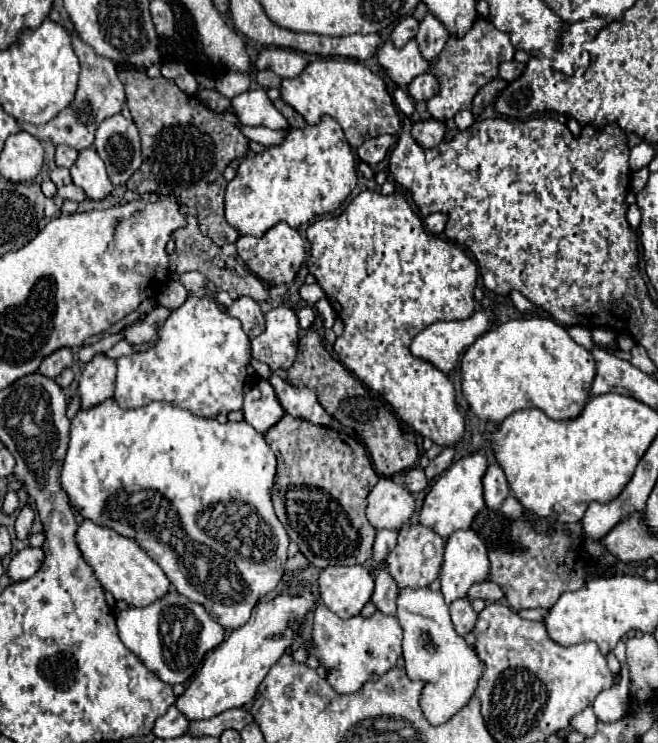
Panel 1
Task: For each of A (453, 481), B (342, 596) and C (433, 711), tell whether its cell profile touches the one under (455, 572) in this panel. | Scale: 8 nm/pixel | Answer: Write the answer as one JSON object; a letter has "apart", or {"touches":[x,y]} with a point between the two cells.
{"A":{"touches":[456,530]},"B":"apart","C":{"touches":[444,598]}}

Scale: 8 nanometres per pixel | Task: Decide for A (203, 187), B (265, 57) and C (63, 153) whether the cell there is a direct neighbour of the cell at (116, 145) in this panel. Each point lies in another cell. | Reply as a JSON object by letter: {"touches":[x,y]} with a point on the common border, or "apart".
{"A":{"touches":[140,144]},"B":"apart","C":"apart"}

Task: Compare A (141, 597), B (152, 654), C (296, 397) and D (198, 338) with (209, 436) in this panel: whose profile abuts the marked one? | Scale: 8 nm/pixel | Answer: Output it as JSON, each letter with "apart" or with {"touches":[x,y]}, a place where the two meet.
{"A":{"touches":[137,544]},"B":{"touches":[201,606]},"C":"apart","D":{"touches":[165,402]}}

